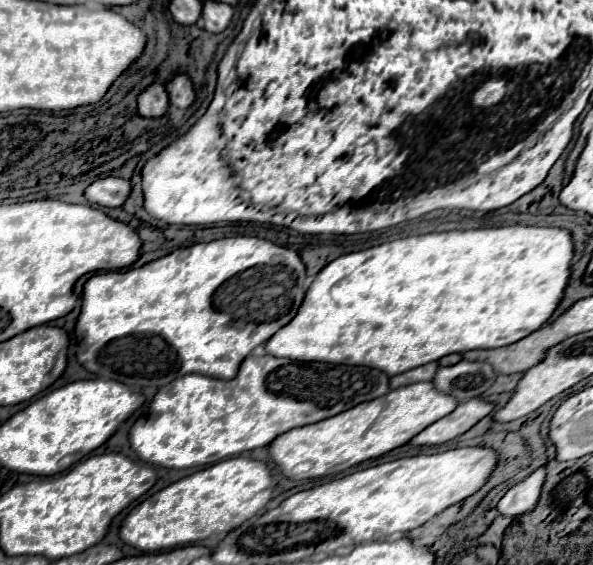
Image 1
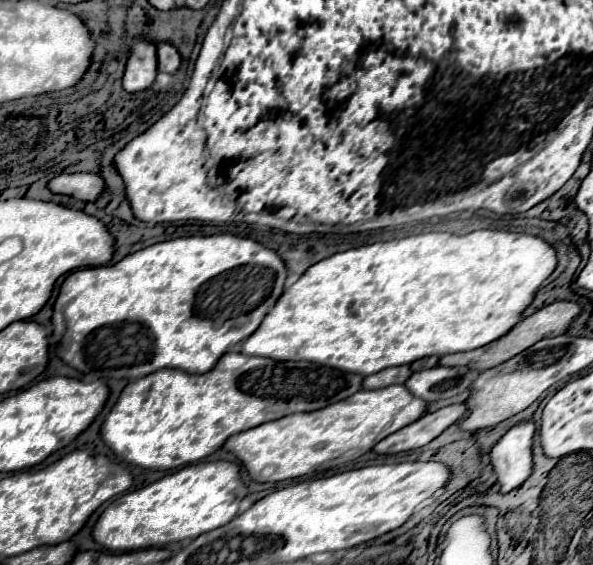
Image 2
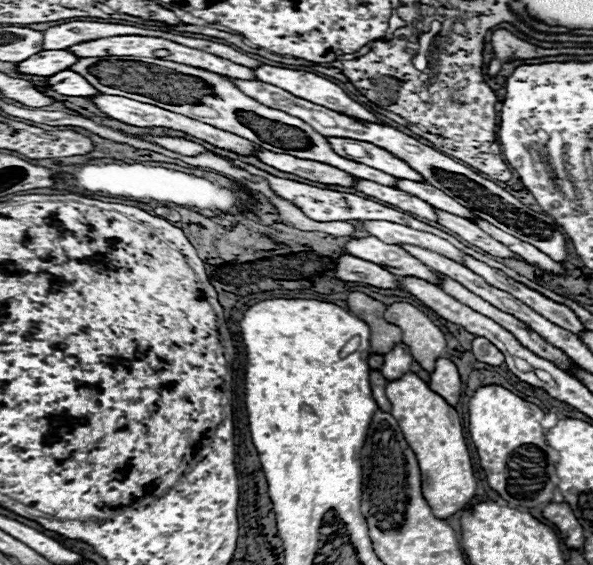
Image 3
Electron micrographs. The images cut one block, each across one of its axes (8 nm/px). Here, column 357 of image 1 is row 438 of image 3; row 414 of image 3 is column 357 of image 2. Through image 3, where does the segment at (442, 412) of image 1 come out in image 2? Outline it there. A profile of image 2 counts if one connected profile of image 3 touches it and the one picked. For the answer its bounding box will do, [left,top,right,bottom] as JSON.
[226,386,428,482]

